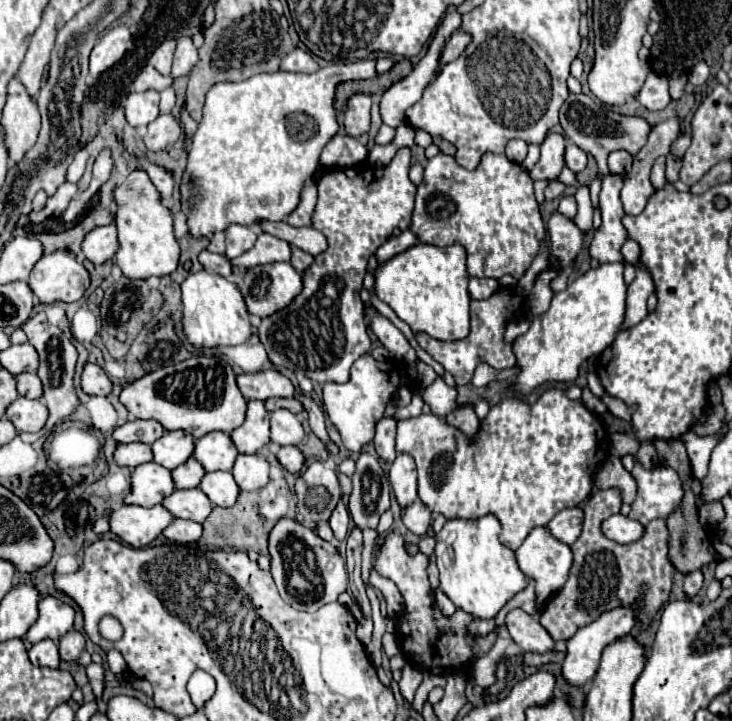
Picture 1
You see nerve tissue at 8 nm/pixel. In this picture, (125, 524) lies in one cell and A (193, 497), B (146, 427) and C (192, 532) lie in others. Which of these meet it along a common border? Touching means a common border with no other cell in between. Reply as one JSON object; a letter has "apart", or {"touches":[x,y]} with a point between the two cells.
{"A":{"touches":[168,510]},"B":"apart","C":{"touches":[167,526]}}

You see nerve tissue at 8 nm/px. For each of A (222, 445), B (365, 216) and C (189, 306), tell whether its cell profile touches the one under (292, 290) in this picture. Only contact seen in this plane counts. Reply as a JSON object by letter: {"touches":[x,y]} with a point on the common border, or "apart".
{"A":"apart","B":{"touches":[290,303]},"C":{"touches":[244,301]}}

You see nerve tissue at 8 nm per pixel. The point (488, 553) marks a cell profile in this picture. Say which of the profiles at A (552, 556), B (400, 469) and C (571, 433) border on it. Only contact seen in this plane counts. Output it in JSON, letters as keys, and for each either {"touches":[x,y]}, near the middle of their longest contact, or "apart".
{"A":{"touches":[519,566]},"B":"apart","C":{"touches":[484,515]}}

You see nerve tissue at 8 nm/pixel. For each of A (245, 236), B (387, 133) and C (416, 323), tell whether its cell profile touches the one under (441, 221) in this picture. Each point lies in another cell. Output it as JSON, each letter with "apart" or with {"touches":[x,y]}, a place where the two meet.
{"A":"apart","B":"apart","C":{"touches":[450,245]}}

